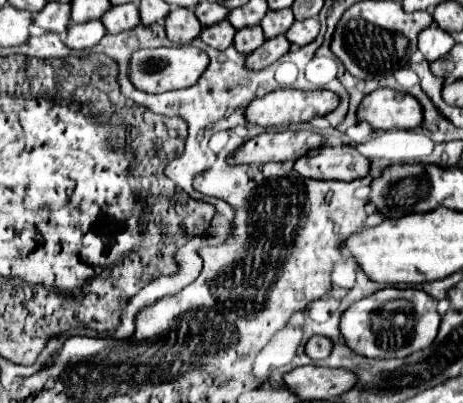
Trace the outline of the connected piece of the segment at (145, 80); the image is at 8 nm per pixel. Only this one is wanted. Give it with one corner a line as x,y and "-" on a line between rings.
171,46
171,48
153,48
137,50
131,56
131,82
149,94
161,94
169,90
193,86
209,66
209,56
197,46

